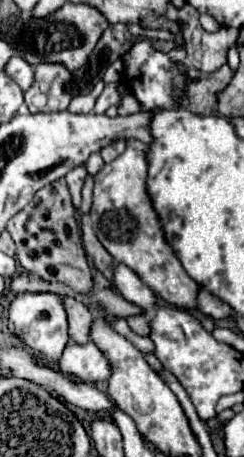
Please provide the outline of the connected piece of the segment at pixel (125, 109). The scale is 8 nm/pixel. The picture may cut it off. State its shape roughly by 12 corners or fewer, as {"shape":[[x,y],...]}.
{"shape":[[129,93],[119,103],[119,115],[141,111],[141,103]]}

